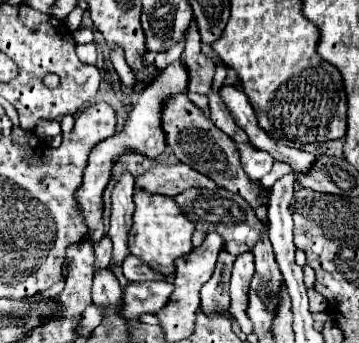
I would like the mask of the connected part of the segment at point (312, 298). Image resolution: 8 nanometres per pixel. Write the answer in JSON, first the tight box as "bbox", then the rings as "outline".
{"bbox":[308,289,328,313],"outline":[[[308,289],[308,297],[311,313],[325,311],[328,308],[327,300],[316,292],[315,289]]]}

